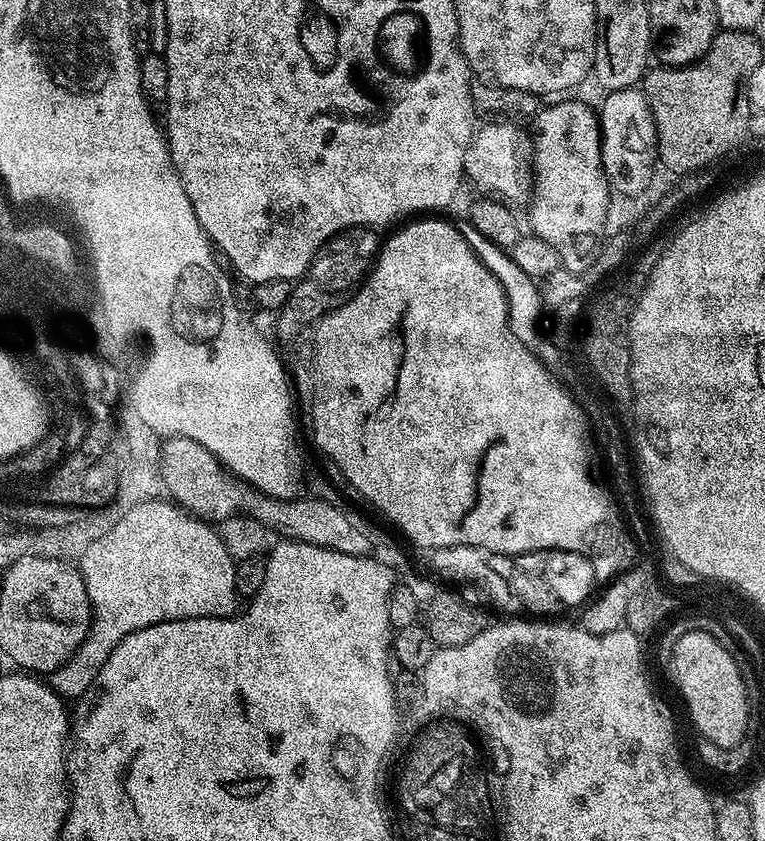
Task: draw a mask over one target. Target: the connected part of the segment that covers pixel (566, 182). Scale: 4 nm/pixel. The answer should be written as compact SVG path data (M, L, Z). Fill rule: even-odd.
M560 98L557 104L545 103L535 116L531 117L530 128L530 200L528 220L532 223L531 235L542 239L557 252L559 263L576 273L591 267L594 253L604 233L607 208L610 203L608 180L602 166L600 145L600 117L597 109L580 100Z

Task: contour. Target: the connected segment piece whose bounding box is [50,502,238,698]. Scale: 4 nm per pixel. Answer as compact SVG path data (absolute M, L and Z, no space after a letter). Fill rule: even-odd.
M175 502L144 504L144 508L137 510L137 512L129 512L128 516L124 516L124 520L120 520L120 524L116 524L116 528L112 528L112 532L108 532L108 536L96 541L96 544L89 548L88 554L78 561L78 567L80 573L87 576L88 579L89 590L86 594L90 598L90 606L92 607L92 622L88 625L88 632L84 636L84 641L78 646L75 654L61 668L50 674L51 686L58 695L65 698L80 697L88 689L90 682L94 682L98 670L102 670L102 662L106 662L106 658L110 658L110 650L114 650L114 646L118 646L118 642L122 642L122 638L126 638L126 634L134 634L134 630L142 630L146 626L154 626L158 622L170 622L171 620L222 618L233 615L237 611L236 569L238 569L238 564L233 557L233 549L227 543L224 545L223 538L212 528L215 527L209 521L193 516L192 513L185 511Z

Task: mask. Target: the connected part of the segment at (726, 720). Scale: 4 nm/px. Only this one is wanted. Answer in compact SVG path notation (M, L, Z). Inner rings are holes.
M686 633L670 649L672 657L668 660L668 668L672 671L672 680L688 707L688 716L697 729L699 735L705 736L715 746L720 748L736 748L742 742L748 726L748 694L743 682L743 674L740 673L739 663L732 657L730 650L723 642L714 639L709 633Z

